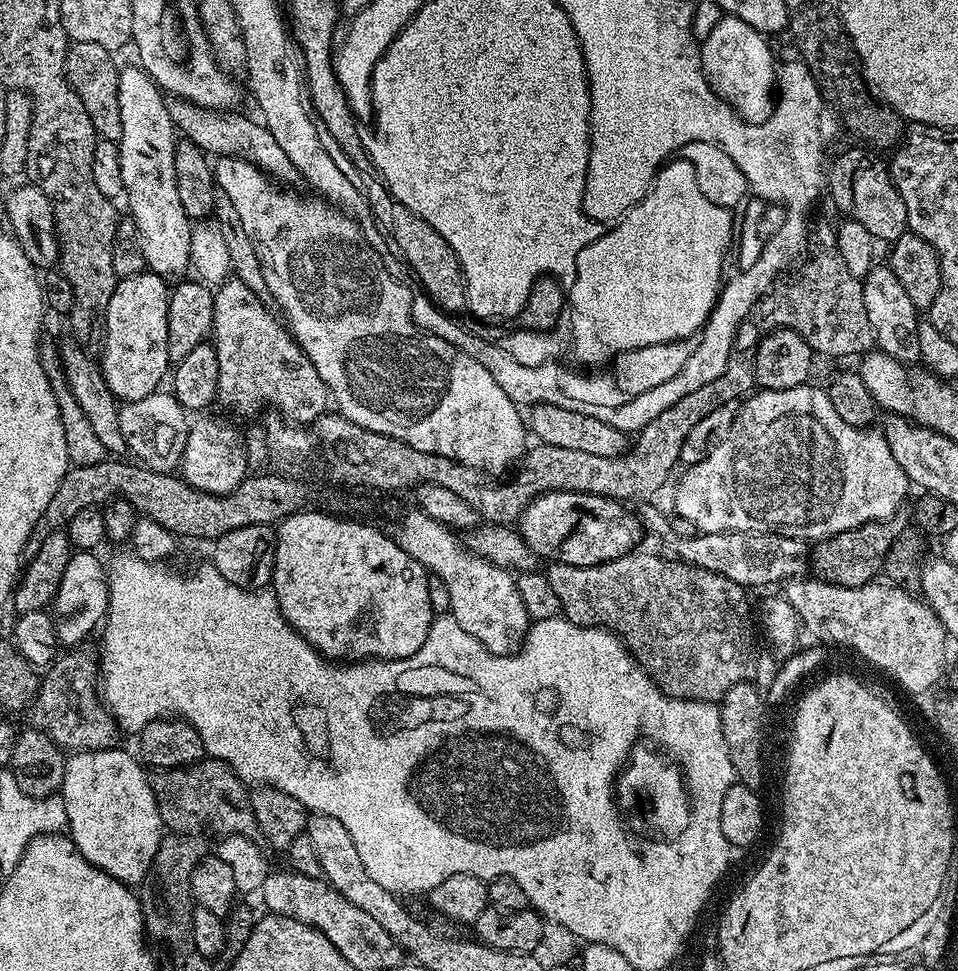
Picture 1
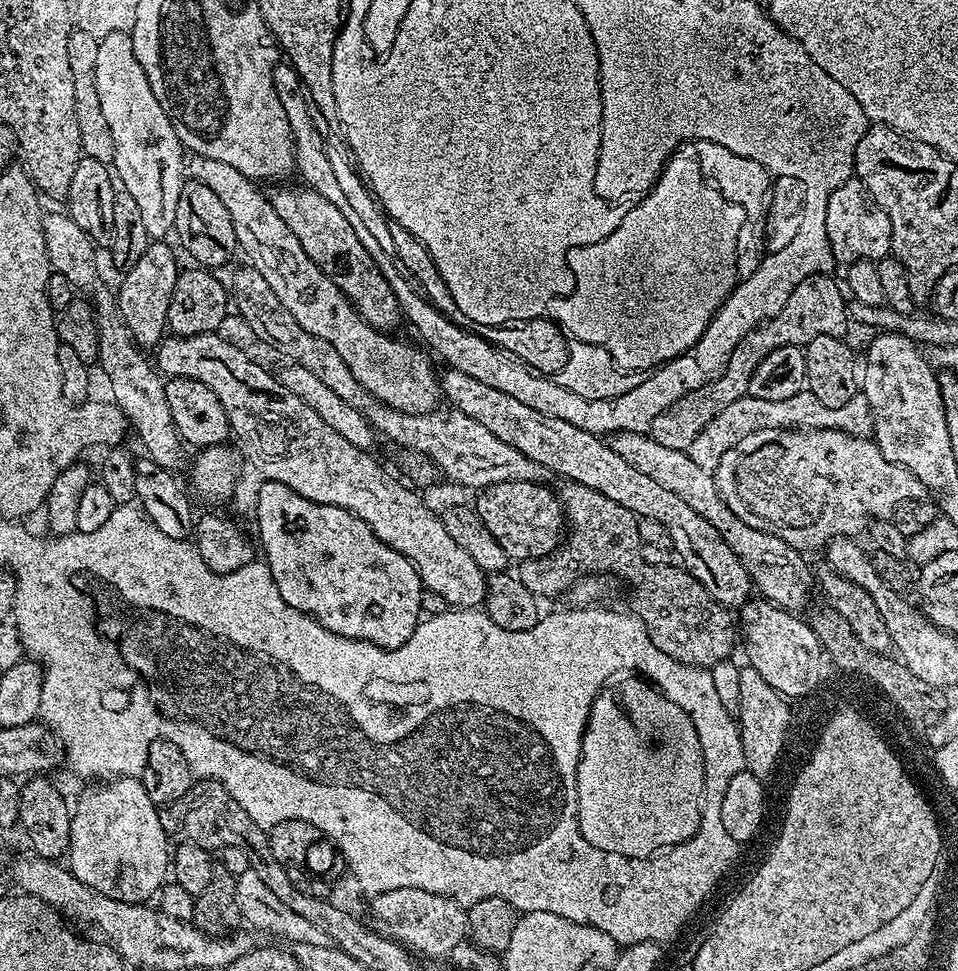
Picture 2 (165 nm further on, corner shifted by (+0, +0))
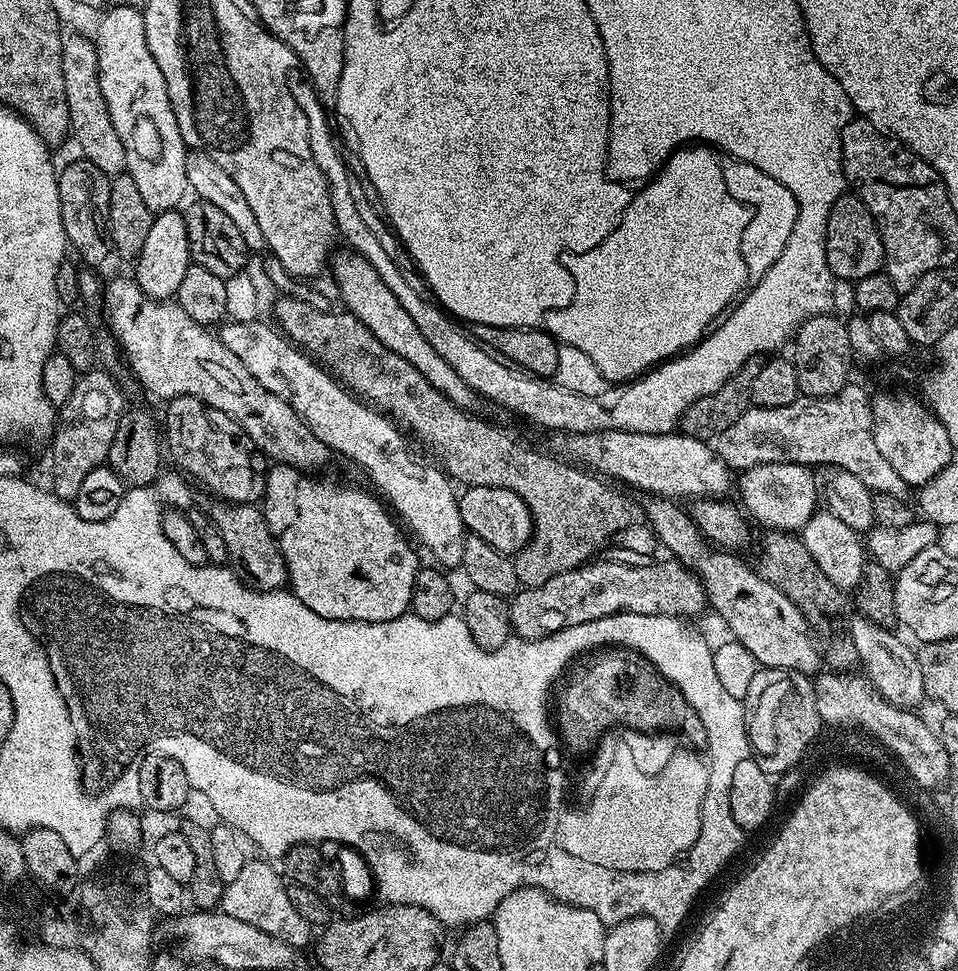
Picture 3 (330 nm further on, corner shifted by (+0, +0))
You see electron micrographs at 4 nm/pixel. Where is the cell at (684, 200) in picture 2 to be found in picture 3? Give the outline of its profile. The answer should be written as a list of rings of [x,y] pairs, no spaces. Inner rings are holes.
[[[684,146],[673,152],[664,161],[663,168],[641,187],[645,188],[633,195],[626,214],[622,214],[622,222],[618,222],[618,226],[614,230],[614,234],[610,234],[610,238],[606,238],[590,250],[570,252],[563,257],[563,264],[567,266],[572,275],[574,285],[572,301],[566,307],[555,308],[553,312],[544,315],[542,321],[544,331],[551,334],[559,343],[574,346],[574,342],[578,342],[578,318],[612,318],[614,316],[614,314],[606,314],[606,312],[642,312],[644,326],[646,326],[644,334],[648,336],[648,344],[654,346],[654,350],[664,350],[675,358],[685,350],[691,349],[692,345],[697,343],[717,323],[718,318],[725,315],[726,309],[745,291],[746,285],[749,283],[746,262],[742,262],[742,230],[746,230],[746,226],[750,222],[752,208],[738,202],[738,198],[734,198],[730,194],[730,190],[726,190],[726,182],[720,169],[721,161],[715,160],[707,151],[711,152],[704,146]]]

